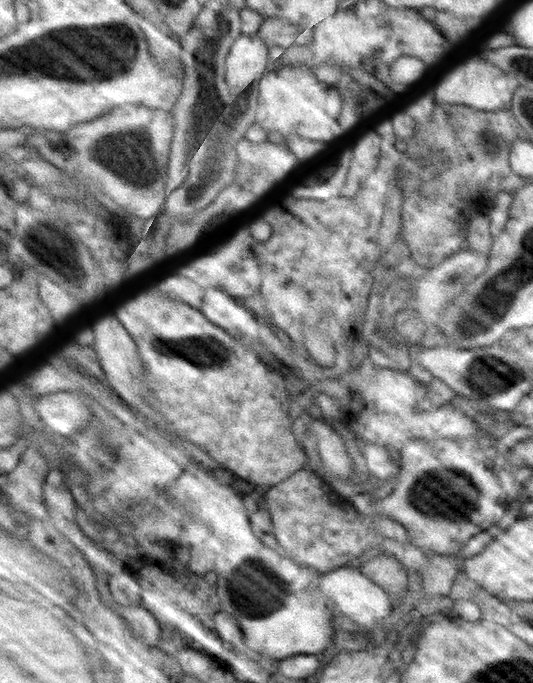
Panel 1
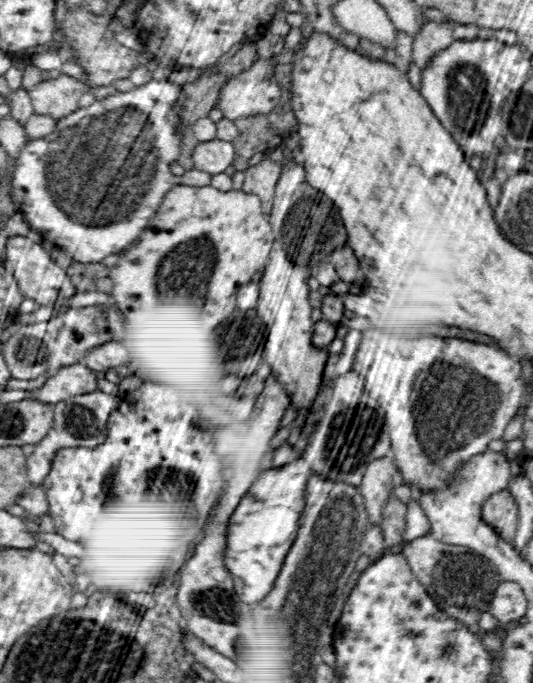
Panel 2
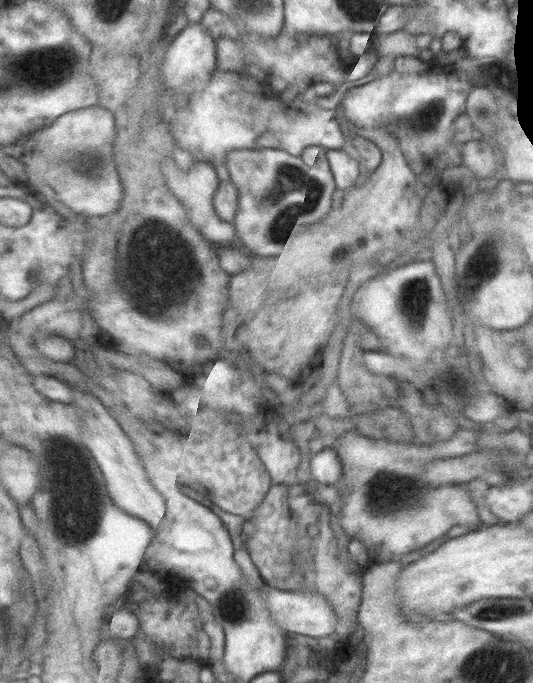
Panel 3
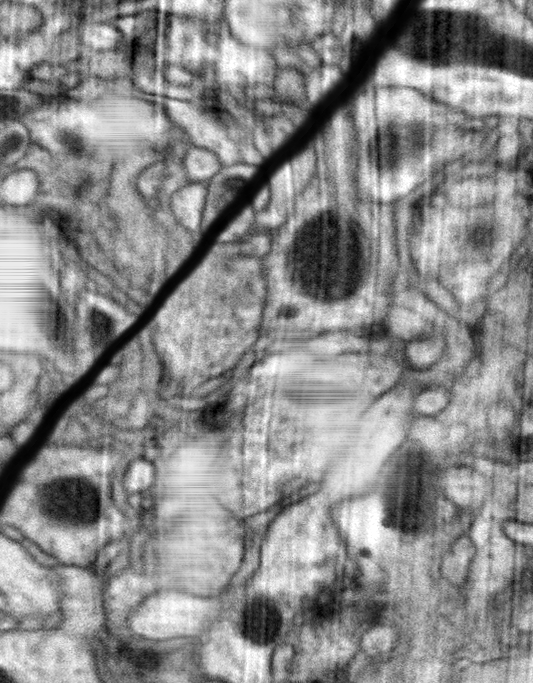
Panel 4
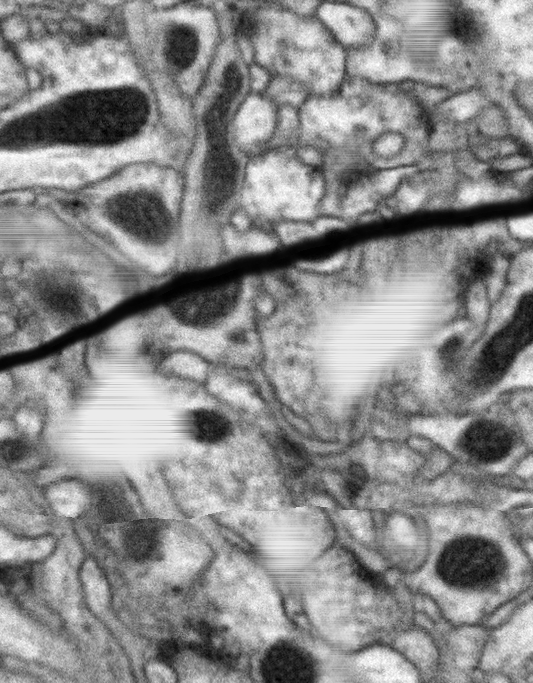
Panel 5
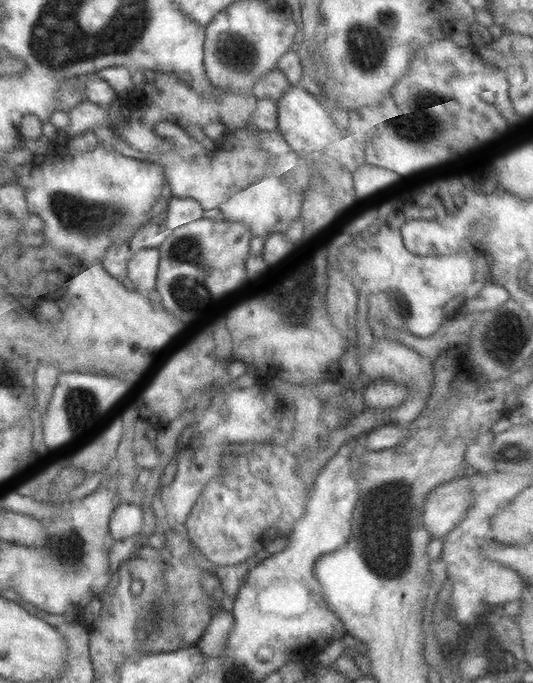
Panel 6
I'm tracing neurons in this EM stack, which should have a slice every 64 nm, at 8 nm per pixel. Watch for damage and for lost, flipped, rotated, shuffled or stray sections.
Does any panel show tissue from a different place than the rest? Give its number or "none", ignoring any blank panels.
2

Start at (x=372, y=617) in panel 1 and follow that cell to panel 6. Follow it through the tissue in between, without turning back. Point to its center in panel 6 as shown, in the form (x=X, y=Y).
(x=169, y=674)

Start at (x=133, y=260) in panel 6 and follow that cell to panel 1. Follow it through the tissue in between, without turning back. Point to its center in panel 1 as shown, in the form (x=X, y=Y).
(x=367, y=159)

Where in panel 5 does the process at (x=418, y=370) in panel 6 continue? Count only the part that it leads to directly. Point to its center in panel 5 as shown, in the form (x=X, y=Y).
(x=124, y=332)

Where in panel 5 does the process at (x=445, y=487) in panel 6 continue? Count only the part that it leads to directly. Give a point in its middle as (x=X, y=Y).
(x=69, y=500)

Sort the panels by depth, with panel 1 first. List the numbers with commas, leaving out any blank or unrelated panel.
1, 5, 4, 3, 6

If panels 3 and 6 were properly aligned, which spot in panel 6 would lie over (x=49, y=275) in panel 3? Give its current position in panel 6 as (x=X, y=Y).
(x=388, y=306)

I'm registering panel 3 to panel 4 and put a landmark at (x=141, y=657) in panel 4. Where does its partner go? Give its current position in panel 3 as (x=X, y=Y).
(x=330, y=655)

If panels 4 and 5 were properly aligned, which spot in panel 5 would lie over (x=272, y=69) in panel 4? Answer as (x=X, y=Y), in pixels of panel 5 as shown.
(x=303, y=115)

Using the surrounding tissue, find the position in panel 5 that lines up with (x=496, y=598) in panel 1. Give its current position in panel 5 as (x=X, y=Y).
(x=526, y=668)

